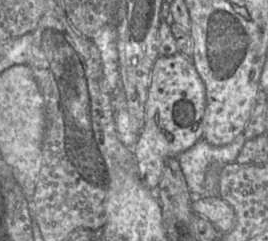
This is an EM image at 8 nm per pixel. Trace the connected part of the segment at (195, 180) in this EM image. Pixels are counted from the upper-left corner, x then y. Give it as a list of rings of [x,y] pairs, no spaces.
[[[243,132],[230,144],[221,147],[211,146],[201,139],[177,157],[191,194],[191,202],[206,196],[204,182],[208,167],[212,164],[225,165],[236,162],[236,158],[246,141]]]

